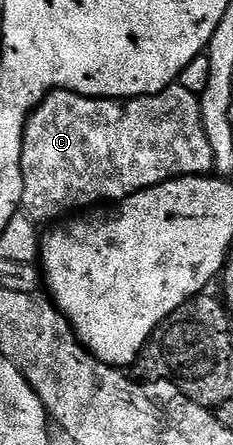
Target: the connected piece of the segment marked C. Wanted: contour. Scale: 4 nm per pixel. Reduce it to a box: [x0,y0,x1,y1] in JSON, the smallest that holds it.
[21,84,214,223]

